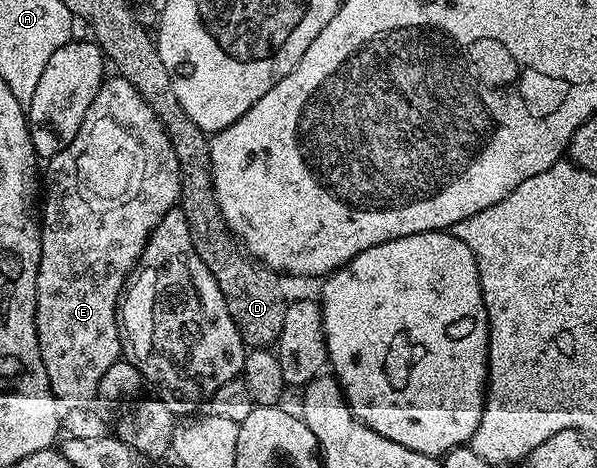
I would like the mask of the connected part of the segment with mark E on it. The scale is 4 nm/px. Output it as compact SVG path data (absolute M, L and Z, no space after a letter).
M121 77L107 78L103 82L102 88L96 93L96 97L92 101L92 105L88 109L88 113L84 117L84 121L80 125L80 129L76 133L76 137L72 137L72 141L60 153L48 159L44 167L44 195L46 191L46 204L41 204L40 207L40 226L42 229L42 252L40 253L40 265L38 266L38 280L36 281L36 309L34 310L34 320L36 321L36 329L38 330L38 344L40 345L40 357L44 361L44 369L46 376L50 382L50 388L54 391L54 398L59 401L65 401L67 404L78 405L83 401L90 401L86 399L95 398L98 395L98 386L100 385L100 377L104 377L104 373L108 373L108 369L112 369L112 365L119 362L123 358L122 353L122 334L118 332L118 321L120 318L120 300L124 294L124 288L127 286L128 280L131 278L132 272L138 266L138 258L142 256L144 245L148 241L148 237L152 233L152 229L156 229L156 225L160 221L160 217L164 217L164 213L168 213L179 202L179 195L181 193L181 171L180 164L177 161L176 153L173 151L172 141L169 140L169 135L162 127L161 122L157 119L156 113L149 107L148 101L141 96L141 94L133 87L128 80Z

